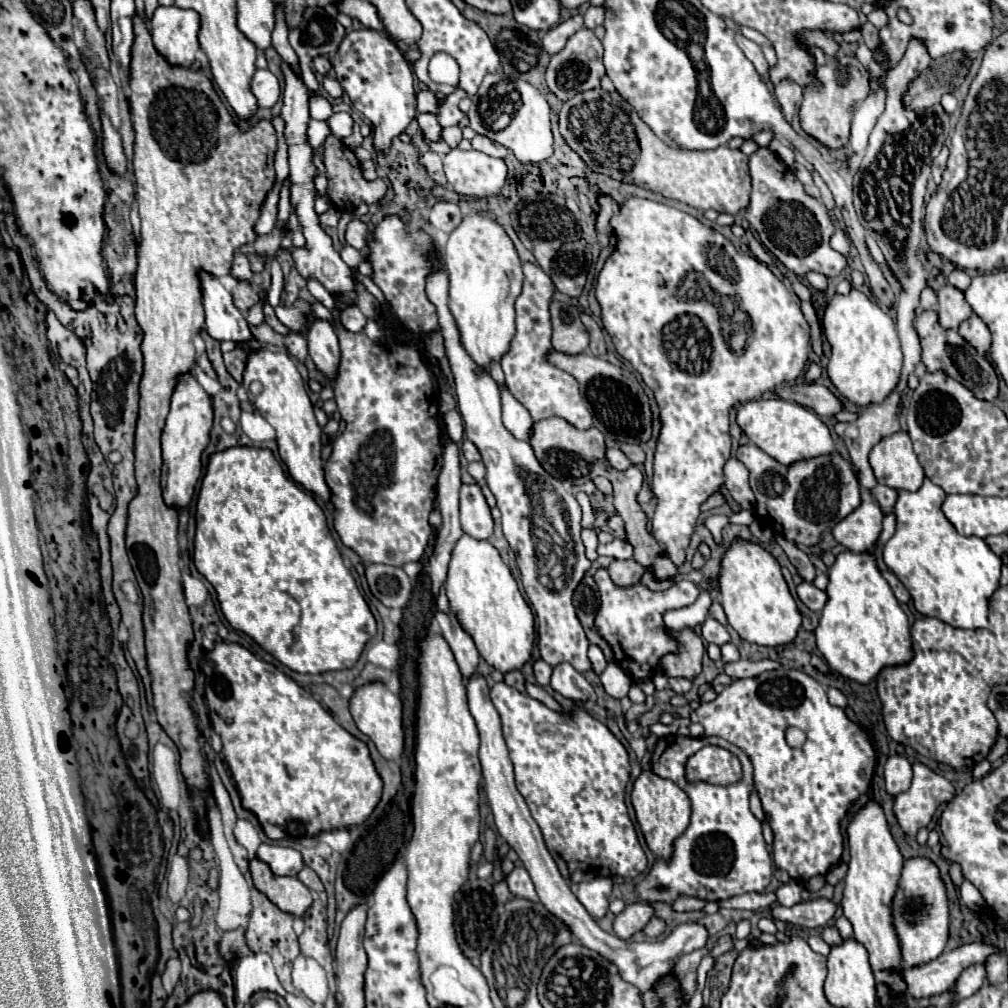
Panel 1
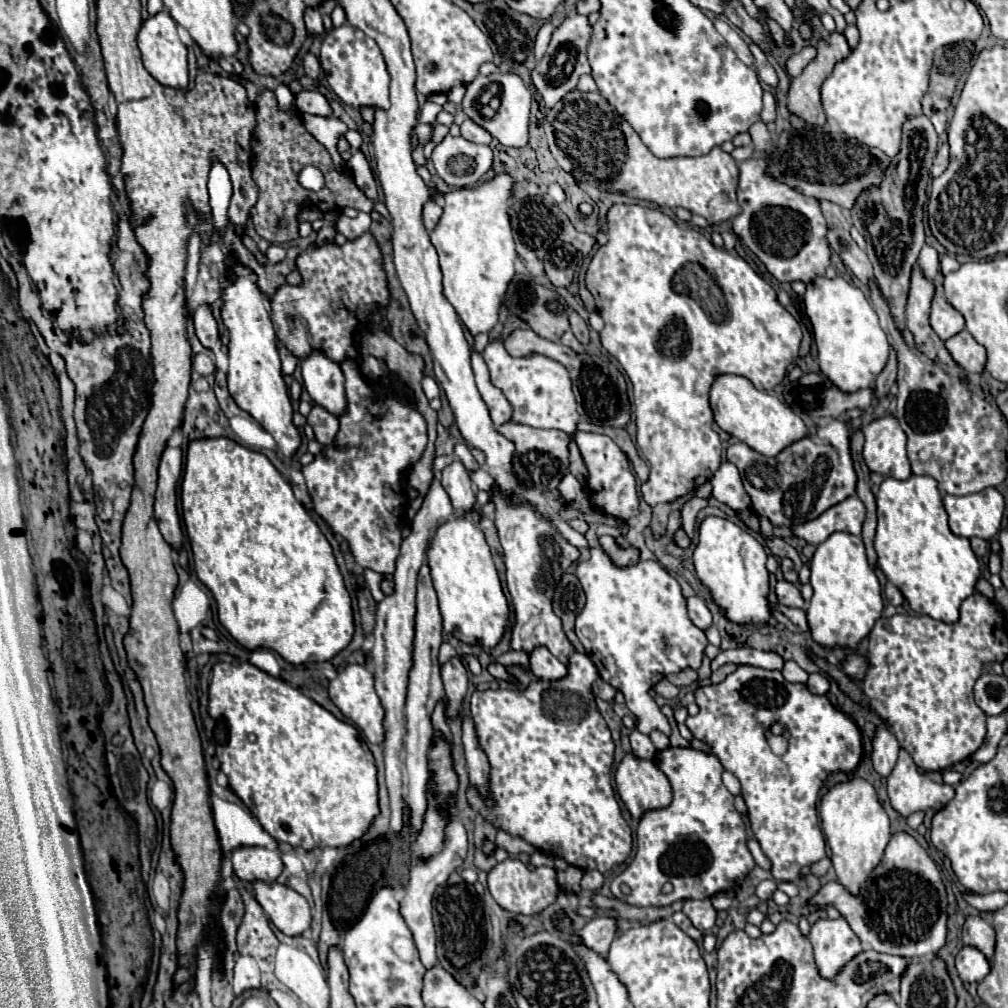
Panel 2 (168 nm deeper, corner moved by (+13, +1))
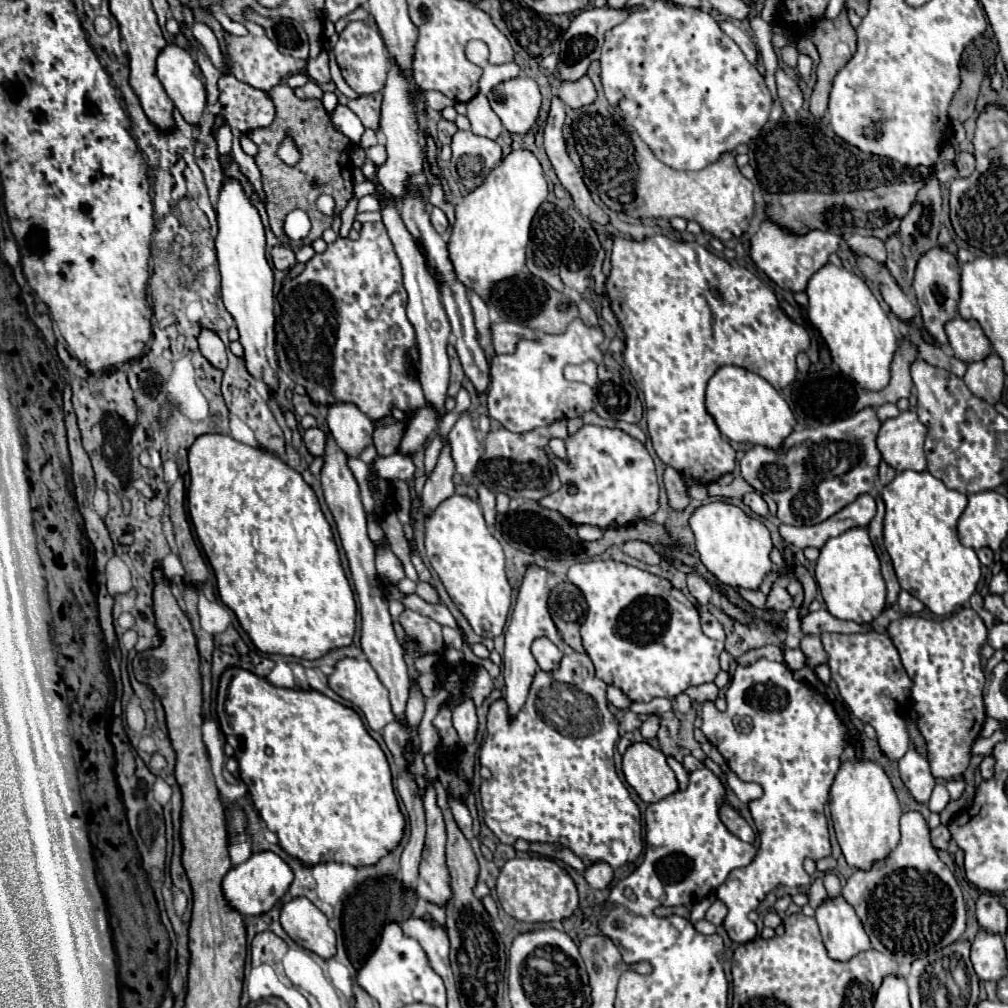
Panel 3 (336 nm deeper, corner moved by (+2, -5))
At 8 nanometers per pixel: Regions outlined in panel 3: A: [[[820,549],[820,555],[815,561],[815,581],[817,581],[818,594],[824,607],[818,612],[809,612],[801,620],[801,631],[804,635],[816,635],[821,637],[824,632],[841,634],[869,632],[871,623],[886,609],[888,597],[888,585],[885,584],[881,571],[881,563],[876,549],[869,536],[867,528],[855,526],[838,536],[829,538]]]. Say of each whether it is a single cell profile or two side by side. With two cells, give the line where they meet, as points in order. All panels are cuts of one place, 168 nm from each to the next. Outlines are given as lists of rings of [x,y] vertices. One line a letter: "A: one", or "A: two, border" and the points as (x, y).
A: two, border (825, 606), (830, 613), (840, 619), (870, 623)

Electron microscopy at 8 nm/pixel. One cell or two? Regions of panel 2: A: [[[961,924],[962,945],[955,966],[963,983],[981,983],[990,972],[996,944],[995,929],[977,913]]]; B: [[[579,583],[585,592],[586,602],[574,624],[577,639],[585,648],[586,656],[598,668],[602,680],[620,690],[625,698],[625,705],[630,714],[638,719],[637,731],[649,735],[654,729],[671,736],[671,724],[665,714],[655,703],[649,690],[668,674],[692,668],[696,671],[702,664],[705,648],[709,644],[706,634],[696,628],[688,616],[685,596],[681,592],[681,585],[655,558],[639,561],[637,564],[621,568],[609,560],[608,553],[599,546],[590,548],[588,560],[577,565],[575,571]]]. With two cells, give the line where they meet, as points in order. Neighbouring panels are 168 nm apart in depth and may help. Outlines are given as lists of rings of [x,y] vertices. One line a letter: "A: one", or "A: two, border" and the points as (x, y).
A: two, border (963, 946), (974, 947), (989, 961)
B: one

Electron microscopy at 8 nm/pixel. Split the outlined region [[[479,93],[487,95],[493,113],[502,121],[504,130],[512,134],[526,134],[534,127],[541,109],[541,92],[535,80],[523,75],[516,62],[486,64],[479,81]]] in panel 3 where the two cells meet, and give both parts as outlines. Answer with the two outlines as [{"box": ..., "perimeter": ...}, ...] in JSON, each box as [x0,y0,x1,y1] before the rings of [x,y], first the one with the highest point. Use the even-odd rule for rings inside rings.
[{"box":[479,62,523,95],"perimeter":[[[508,62],[505,64],[486,64],[483,68],[482,77],[479,81],[479,93],[488,95],[498,84],[523,75],[522,69],[516,62]]]},{"box":[487,75,541,134],"perimeter":[[[526,75],[505,80],[487,95],[493,113],[502,121],[504,130],[526,134],[534,127],[541,109],[541,92],[535,80]]]}]

